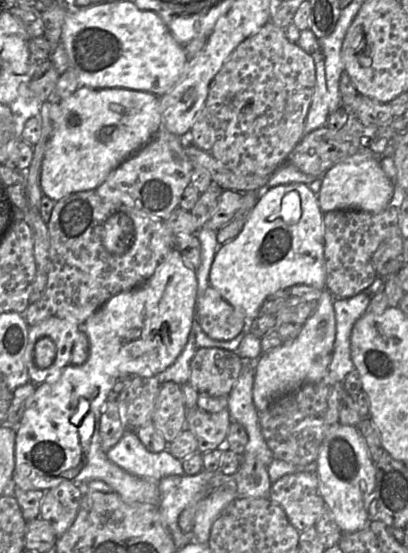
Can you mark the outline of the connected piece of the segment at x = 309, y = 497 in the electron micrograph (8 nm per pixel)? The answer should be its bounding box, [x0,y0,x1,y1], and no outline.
[269,470,326,532]

